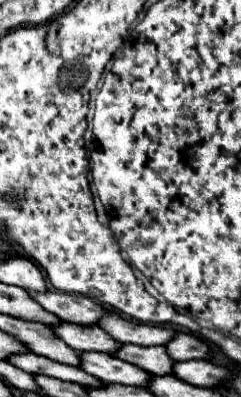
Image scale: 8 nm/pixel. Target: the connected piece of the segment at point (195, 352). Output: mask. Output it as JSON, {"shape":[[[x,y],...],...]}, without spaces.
{"shape":[[[182,331],[174,333],[174,337],[166,343],[166,351],[174,361],[206,359],[210,353],[208,345],[202,339],[190,335],[190,333],[182,333]]]}

